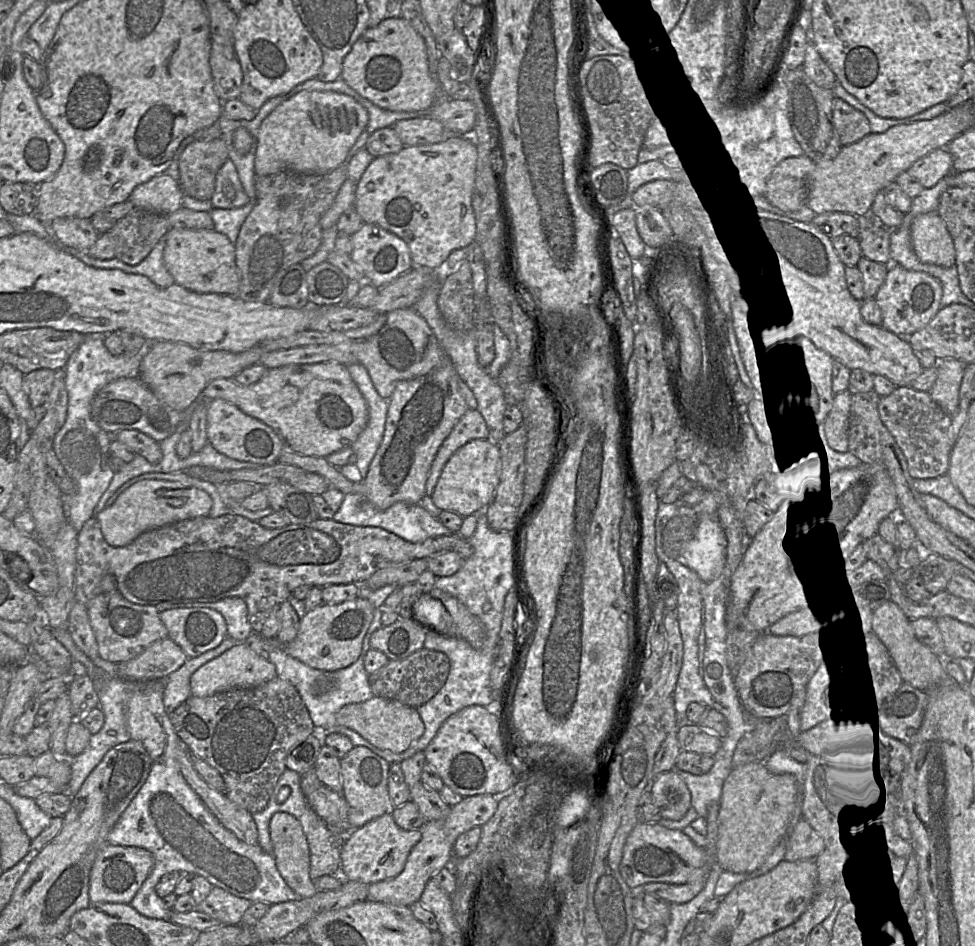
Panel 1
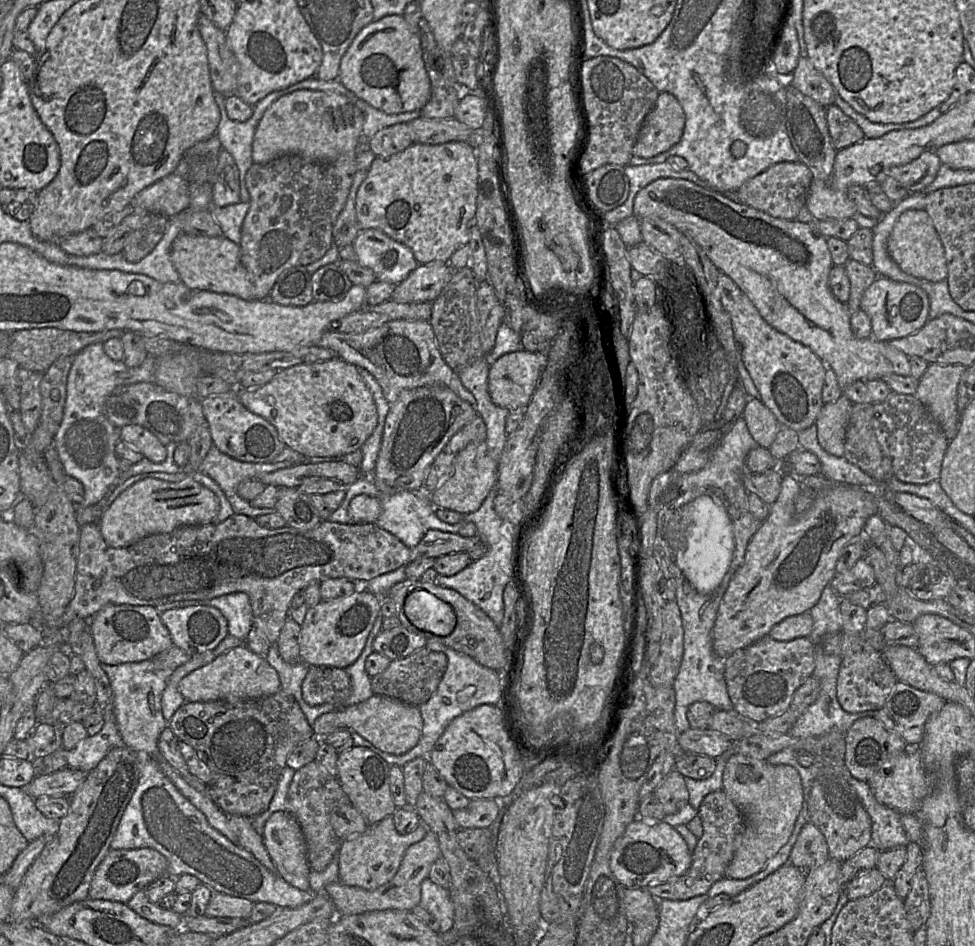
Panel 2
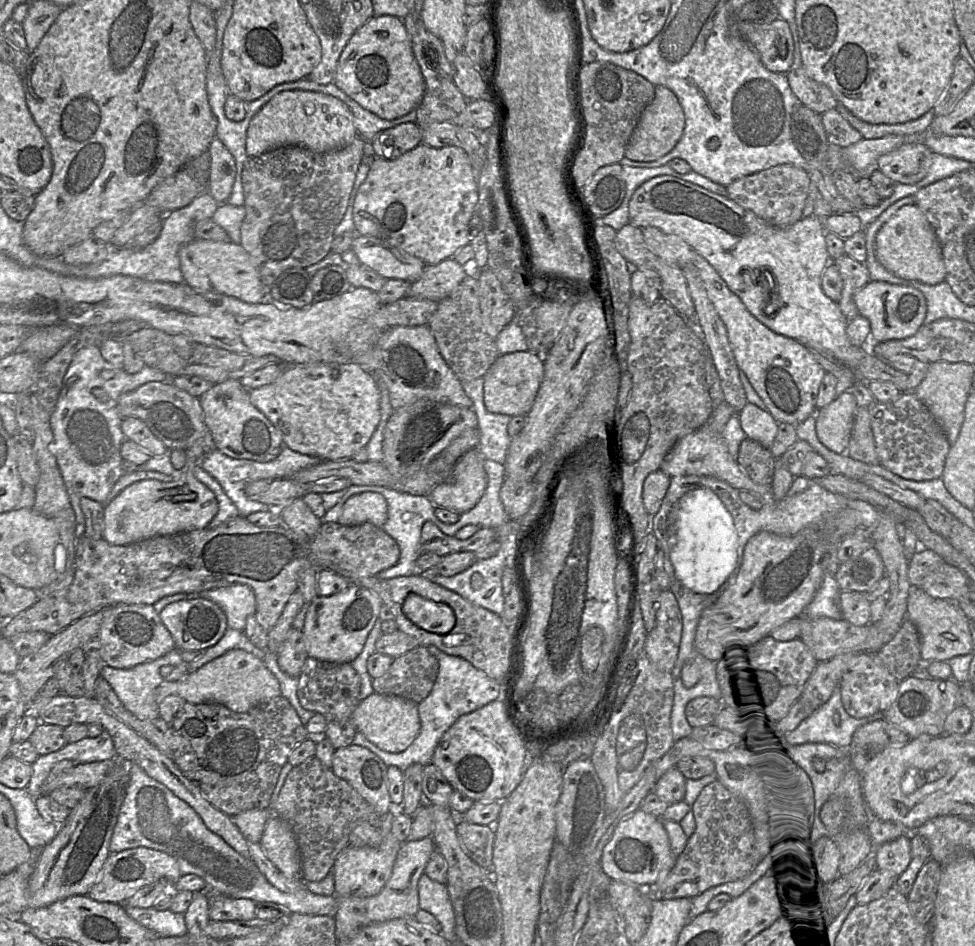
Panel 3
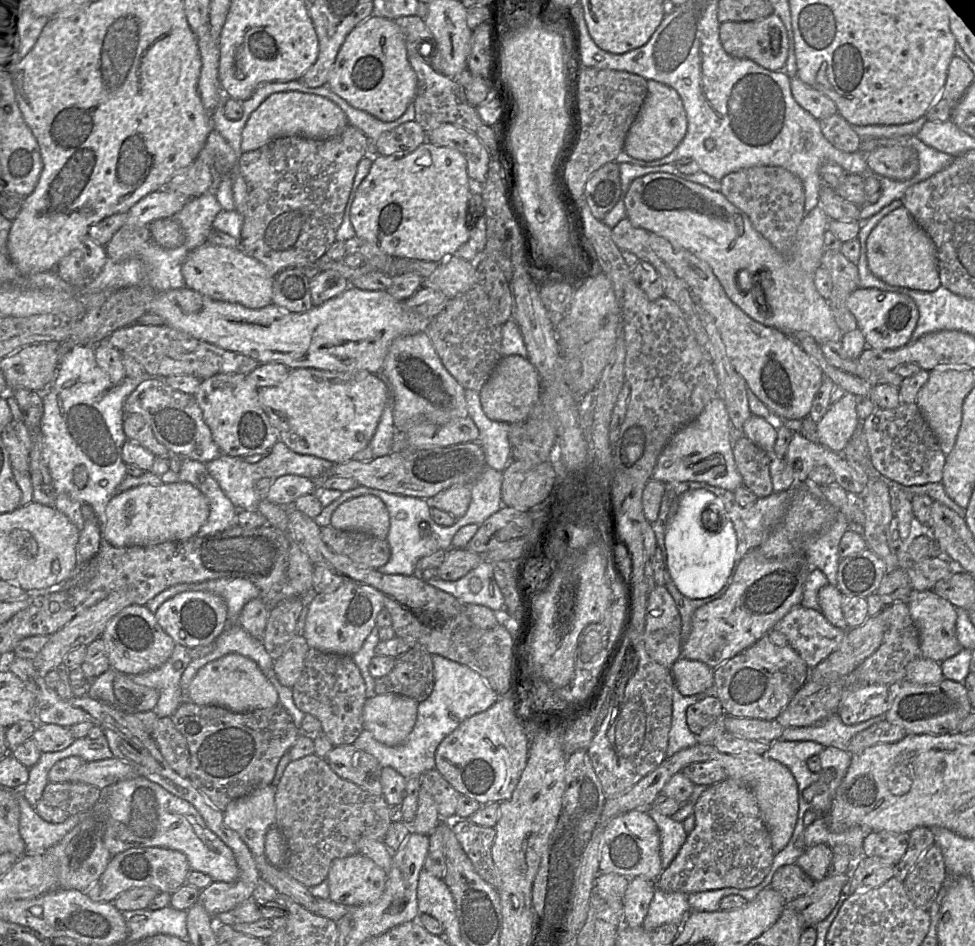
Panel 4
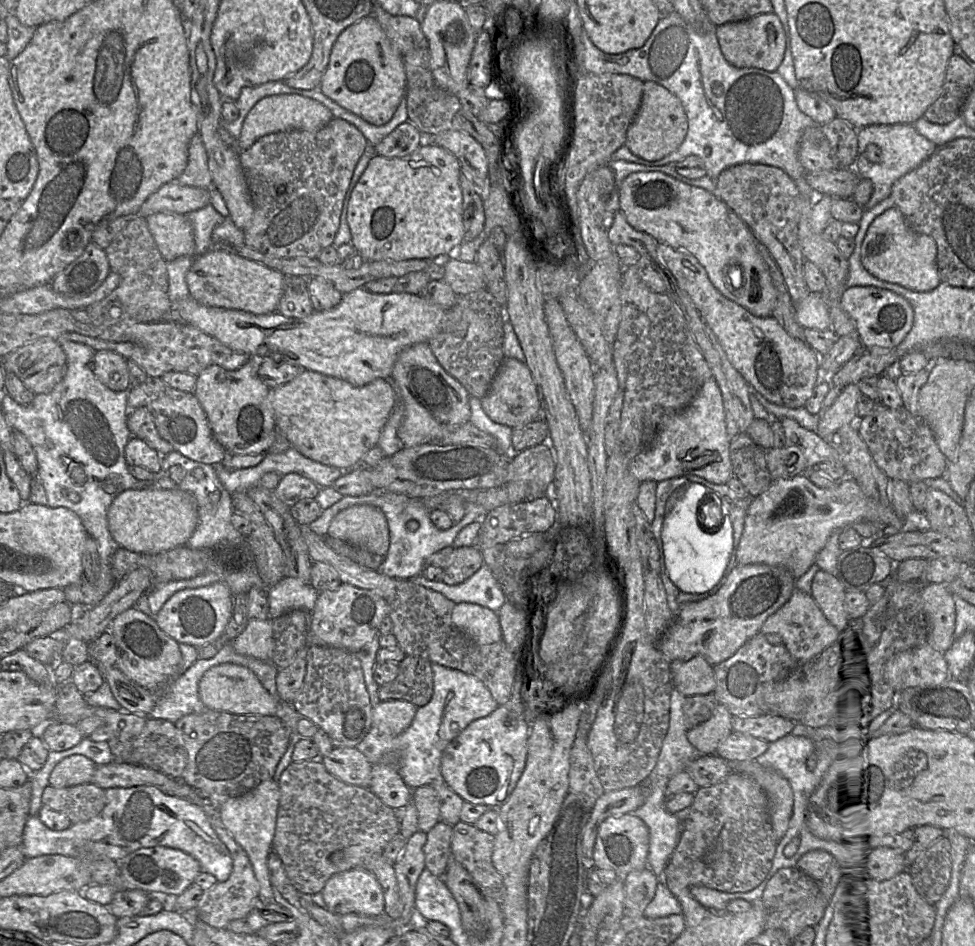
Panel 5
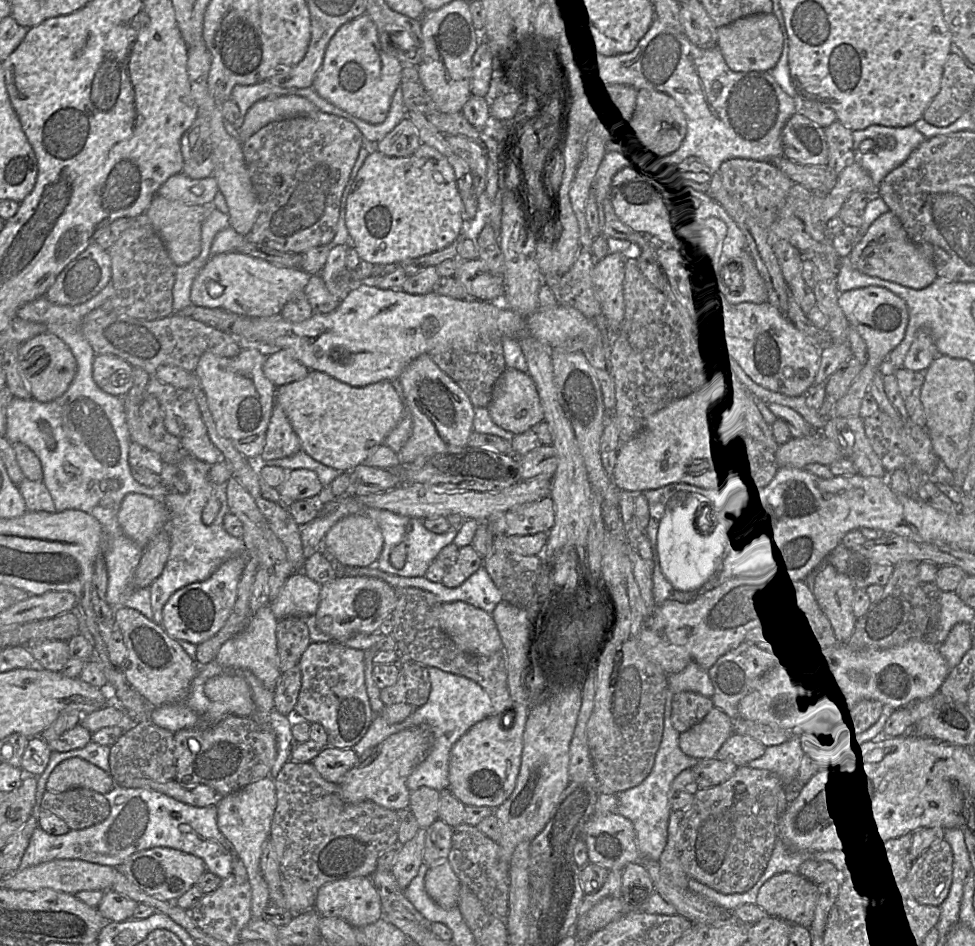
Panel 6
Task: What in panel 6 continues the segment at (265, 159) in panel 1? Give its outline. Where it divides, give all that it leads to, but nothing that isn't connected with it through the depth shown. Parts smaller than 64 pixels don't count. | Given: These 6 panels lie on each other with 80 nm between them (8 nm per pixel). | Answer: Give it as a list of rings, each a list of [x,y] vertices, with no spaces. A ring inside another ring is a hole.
[[[284,95],[259,100],[247,111],[238,131],[238,140],[243,144],[254,133],[271,122],[316,111],[319,110],[310,100],[298,95]]]

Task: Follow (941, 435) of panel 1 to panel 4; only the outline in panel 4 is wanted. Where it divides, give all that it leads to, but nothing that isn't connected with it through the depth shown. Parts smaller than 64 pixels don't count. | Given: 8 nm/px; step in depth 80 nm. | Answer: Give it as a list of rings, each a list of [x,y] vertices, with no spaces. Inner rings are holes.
[[[900,402],[894,408],[875,407],[872,413],[859,424],[866,438],[873,466],[888,481],[894,481],[902,486],[942,481],[946,455],[941,450],[936,436],[921,415],[916,403]]]

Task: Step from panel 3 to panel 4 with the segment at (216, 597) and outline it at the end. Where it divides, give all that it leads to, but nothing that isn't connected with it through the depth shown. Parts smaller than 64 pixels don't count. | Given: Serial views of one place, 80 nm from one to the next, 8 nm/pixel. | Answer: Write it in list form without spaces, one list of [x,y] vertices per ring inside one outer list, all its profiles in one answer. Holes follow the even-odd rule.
[[[222,578],[171,586],[148,601],[145,606],[155,614],[165,601],[186,591],[206,591],[220,596],[227,606],[228,625],[230,623],[239,624],[239,615],[244,605],[248,601],[260,597],[260,590],[252,582],[240,578]]]

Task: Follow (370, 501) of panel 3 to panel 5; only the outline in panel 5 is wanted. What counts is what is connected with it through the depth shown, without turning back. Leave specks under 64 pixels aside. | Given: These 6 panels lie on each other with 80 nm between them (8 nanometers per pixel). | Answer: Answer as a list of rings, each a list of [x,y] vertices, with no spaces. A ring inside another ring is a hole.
[[[353,505],[338,512],[327,535],[381,556],[387,554],[390,542],[385,514],[372,505]]]

